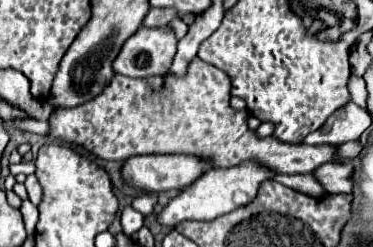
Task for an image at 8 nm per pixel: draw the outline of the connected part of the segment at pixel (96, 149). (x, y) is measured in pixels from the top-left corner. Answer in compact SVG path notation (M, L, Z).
M194 57L188 65L186 75L178 77L168 73L164 77L148 77L148 79L130 79L124 75L114 75L112 81L104 87L100 95L94 99L76 105L76 107L58 107L48 117L48 137L62 139L66 143L84 147L88 153L110 159L110 161L124 161L132 155L142 153L156 153L156 155L196 155L208 161L212 167L236 167L246 161L254 161L260 167L270 169L272 173L310 173L322 163L336 161L336 147L330 145L292 145L282 143L274 135L260 139L252 129L246 125L246 111L234 111L230 107L230 79L218 67Z

